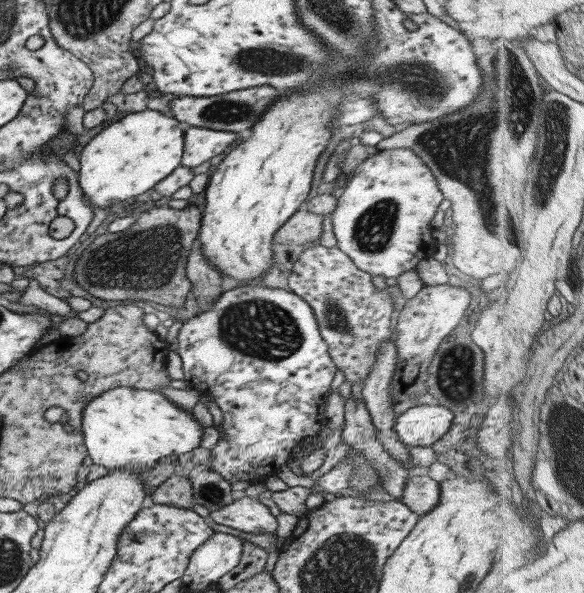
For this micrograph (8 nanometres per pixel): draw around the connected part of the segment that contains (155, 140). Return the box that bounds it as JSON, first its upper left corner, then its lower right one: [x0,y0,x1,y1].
[79,111,185,208]

